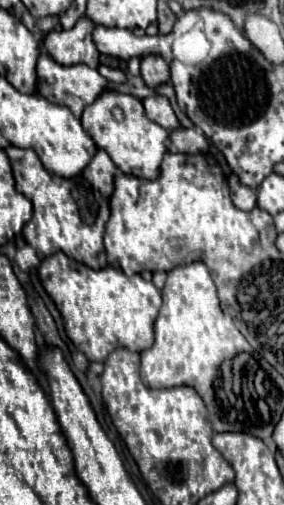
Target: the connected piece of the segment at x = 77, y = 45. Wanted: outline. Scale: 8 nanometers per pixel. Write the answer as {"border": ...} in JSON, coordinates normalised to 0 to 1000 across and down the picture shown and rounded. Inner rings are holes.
{"border":[[[289,34],[268,46],[268,53],[239,61],[169,65],[155,77],[155,97],[211,129],[296,125],[317,133],[345,133],[352,105],[324,81],[324,61],[331,61],[331,46],[310,34]]]}

